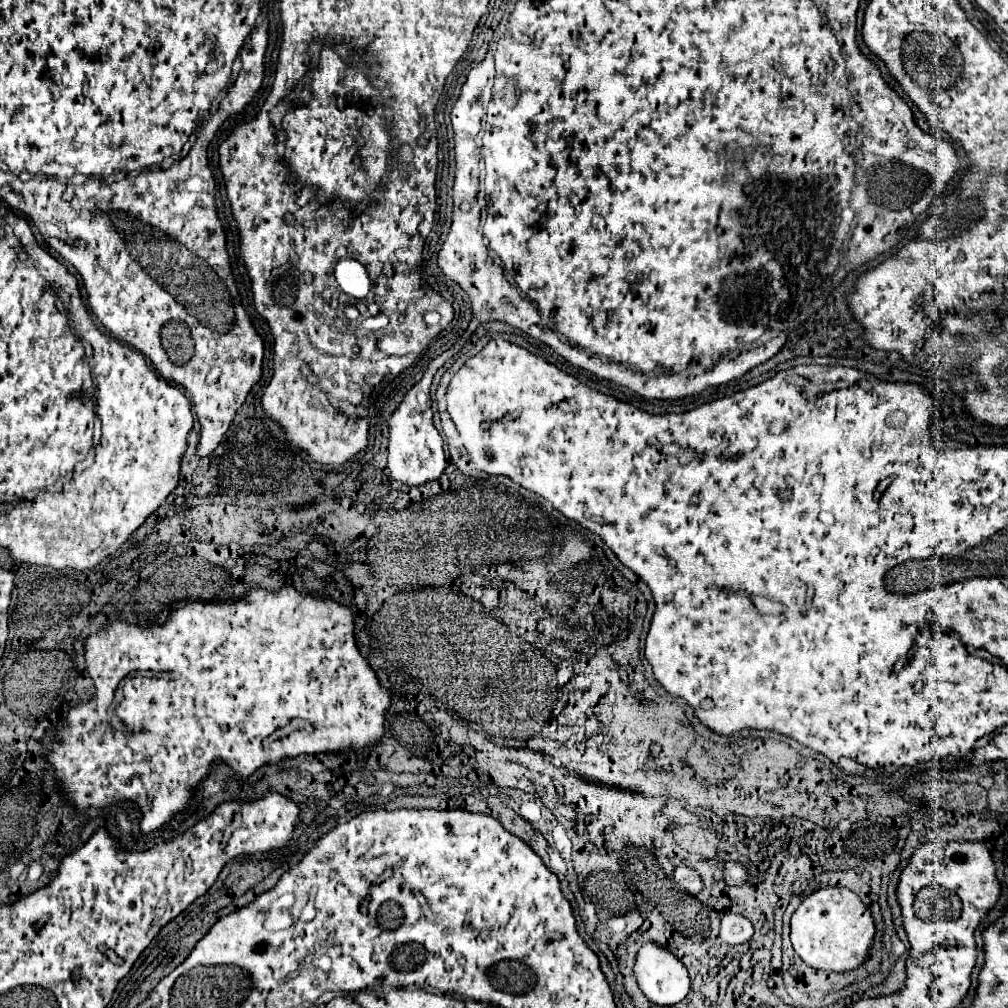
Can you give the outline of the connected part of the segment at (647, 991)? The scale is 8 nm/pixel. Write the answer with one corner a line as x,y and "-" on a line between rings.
659,944
641,946
635,962
635,976
643,994
659,1006
673,1006
689,992
685,966

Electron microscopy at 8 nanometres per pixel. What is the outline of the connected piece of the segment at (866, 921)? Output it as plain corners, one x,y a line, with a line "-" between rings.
821,888
809,894
791,916
791,942
797,956
815,970
849,972
871,954
875,922
869,906
847,888

